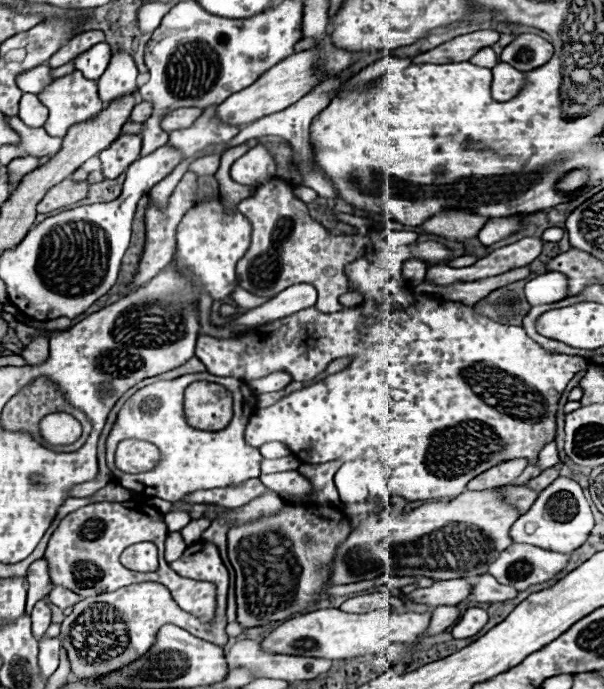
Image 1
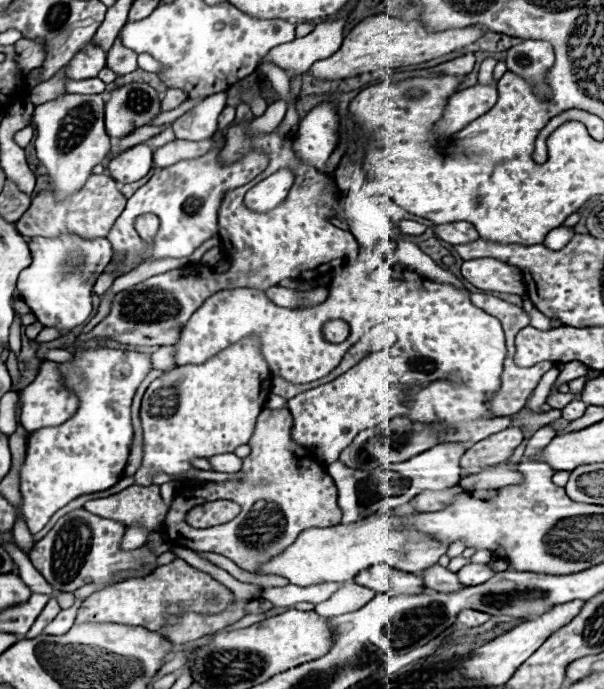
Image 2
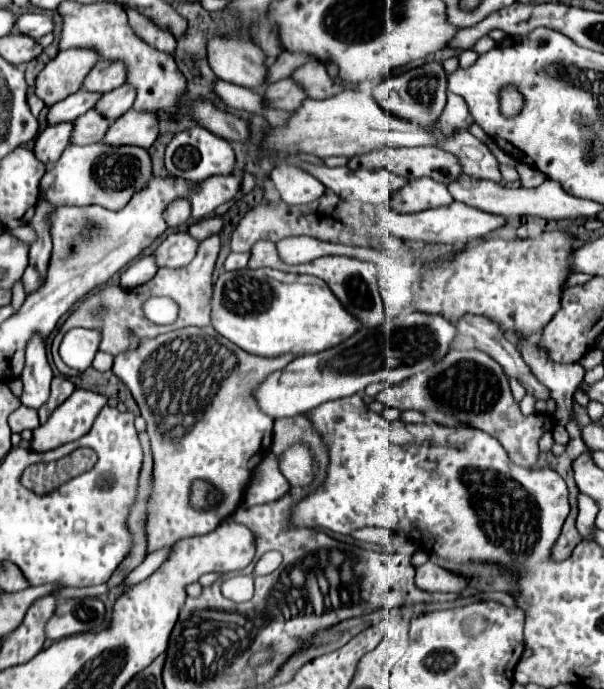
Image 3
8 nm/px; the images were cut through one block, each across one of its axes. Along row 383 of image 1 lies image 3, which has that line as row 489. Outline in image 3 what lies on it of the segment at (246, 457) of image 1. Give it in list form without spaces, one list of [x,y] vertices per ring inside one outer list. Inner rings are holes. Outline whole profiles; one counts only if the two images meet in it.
[[[212,326],[180,328],[154,340],[144,340],[138,350],[114,358],[112,372],[132,392],[136,404],[140,406],[140,414],[148,424],[148,436],[152,440],[156,496],[148,506],[148,552],[170,546],[180,538],[208,534],[240,506],[240,498],[244,496],[252,470],[270,454],[272,446],[274,420],[260,410],[256,390],[268,374],[282,370],[294,358],[296,354],[282,354],[276,358],[252,356],[242,348],[236,348],[224,336],[216,334]],[[196,480],[204,480],[220,492],[220,502],[216,506],[196,510],[190,504],[192,482]]]

